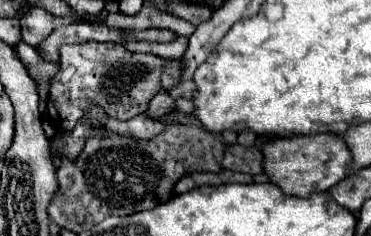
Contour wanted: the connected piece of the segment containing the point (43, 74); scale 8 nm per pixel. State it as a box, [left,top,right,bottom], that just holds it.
[16,41,58,97]

